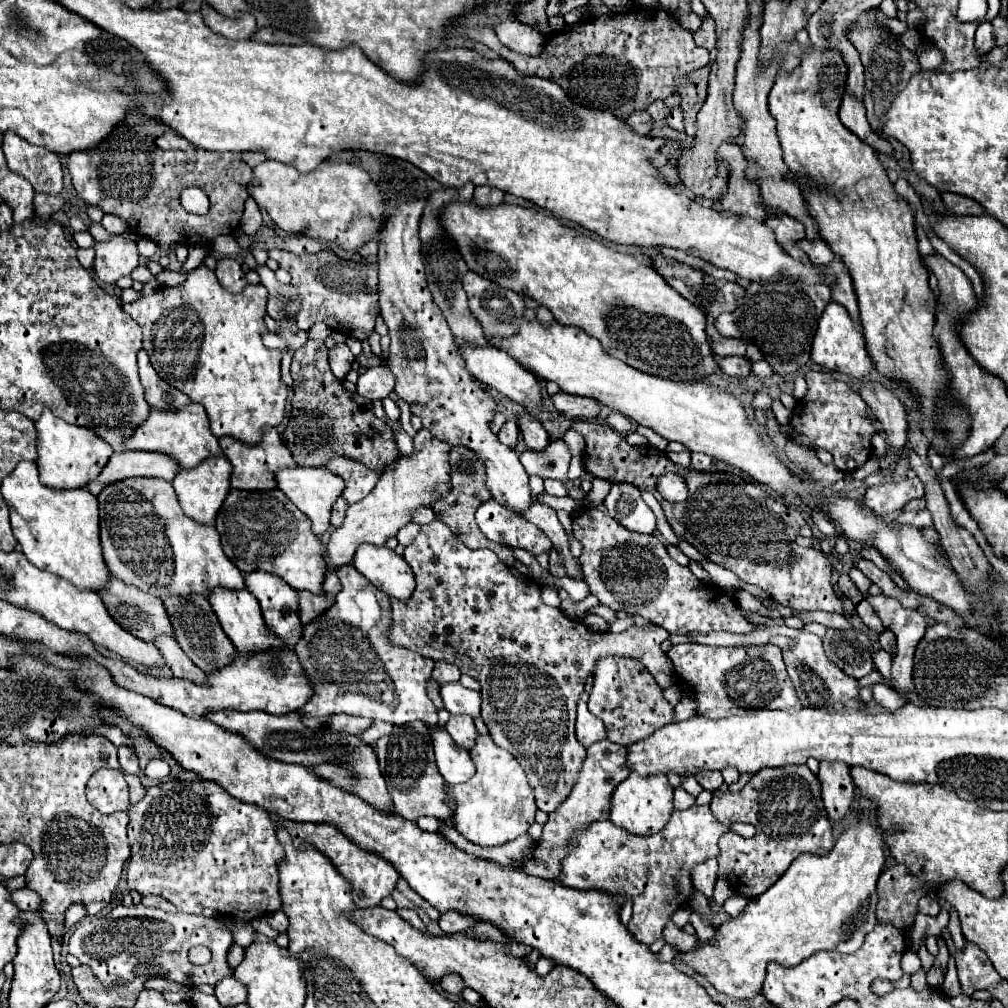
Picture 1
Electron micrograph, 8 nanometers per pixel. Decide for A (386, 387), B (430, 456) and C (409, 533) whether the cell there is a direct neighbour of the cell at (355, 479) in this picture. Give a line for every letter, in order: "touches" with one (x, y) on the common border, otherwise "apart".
A: apart
B: touches (369, 493)
C: apart

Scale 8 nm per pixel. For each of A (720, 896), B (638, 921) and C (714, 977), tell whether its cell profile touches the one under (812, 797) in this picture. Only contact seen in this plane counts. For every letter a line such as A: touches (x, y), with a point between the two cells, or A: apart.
A: touches (728, 882)
B: touches (716, 818)
C: touches (788, 868)

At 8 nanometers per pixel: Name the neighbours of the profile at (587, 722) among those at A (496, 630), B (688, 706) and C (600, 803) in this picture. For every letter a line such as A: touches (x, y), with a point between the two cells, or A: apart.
A: touches (575, 727)
B: apart
C: touches (596, 741)

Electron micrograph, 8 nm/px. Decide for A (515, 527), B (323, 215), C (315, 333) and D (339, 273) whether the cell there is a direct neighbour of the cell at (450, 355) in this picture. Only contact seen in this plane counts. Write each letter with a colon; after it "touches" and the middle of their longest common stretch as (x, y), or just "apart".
A: touches (504, 506)
B: touches (380, 233)
C: apart
D: touches (377, 286)

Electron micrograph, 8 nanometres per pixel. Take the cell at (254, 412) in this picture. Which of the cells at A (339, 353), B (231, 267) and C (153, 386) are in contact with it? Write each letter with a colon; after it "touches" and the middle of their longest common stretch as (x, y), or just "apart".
A: apart
B: touches (227, 289)
C: touches (162, 378)

